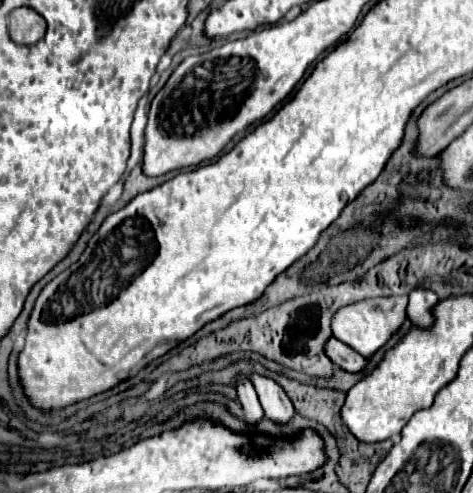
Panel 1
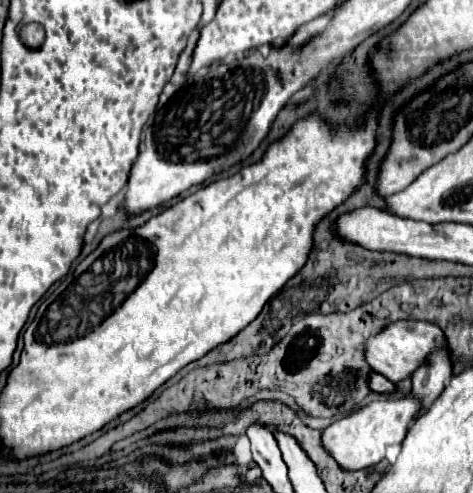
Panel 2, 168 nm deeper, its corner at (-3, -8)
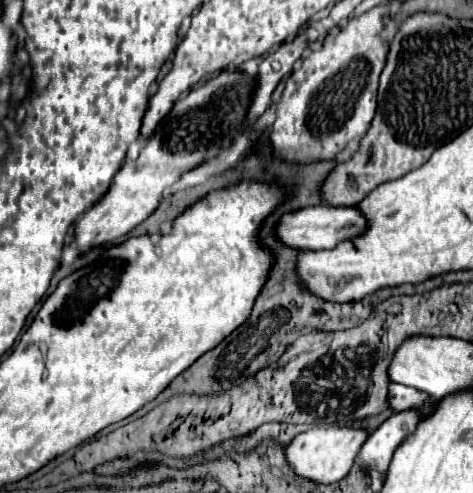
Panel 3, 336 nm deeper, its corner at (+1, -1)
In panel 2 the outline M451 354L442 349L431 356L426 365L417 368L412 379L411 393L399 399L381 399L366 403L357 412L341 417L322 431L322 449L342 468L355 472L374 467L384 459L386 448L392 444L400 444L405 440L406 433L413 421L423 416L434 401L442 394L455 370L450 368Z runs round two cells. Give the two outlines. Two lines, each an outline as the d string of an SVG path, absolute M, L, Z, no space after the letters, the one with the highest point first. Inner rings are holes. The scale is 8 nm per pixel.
M442 349L431 356L426 365L417 368L412 379L411 394L421 399L421 409L414 415L413 421L423 416L434 401L442 394L455 370L450 368L451 354Z
M407 393L399 399L381 399L366 403L357 412L341 417L322 431L322 449L342 468L355 472L374 467L384 459L386 448L405 440L414 415L421 409L421 399Z

